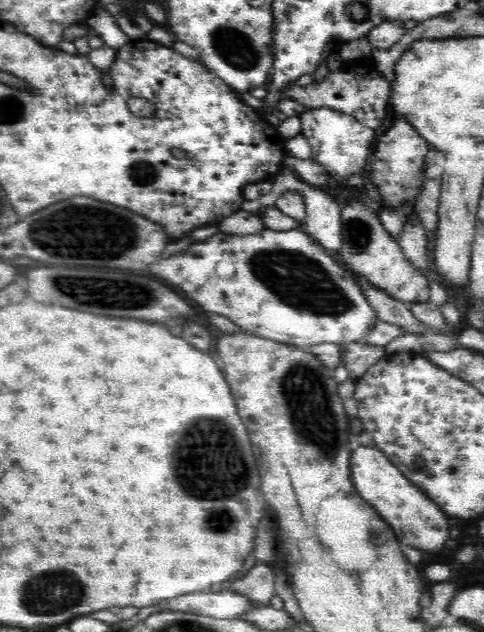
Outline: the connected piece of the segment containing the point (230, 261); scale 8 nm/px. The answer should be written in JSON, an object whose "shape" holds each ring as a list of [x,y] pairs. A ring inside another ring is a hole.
{"shape":[[[264,229],[249,236],[218,232],[201,242],[194,242],[184,252],[151,263],[151,272],[171,286],[177,286],[185,296],[191,296],[203,310],[226,316],[241,330],[258,338],[289,346],[307,347],[313,344],[359,342],[378,318],[362,288],[345,274],[334,254],[315,243],[300,229],[275,231]]]}

